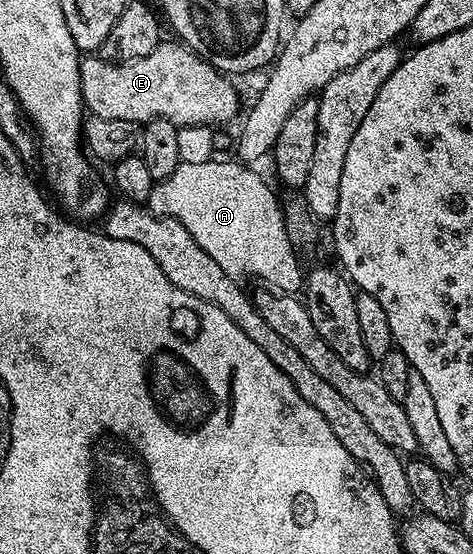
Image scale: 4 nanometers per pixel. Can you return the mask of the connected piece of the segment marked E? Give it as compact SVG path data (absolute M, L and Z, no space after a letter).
M160 41L145 57L137 57L133 61L111 63L102 57L87 57L80 62L81 97L83 106L97 117L109 117L142 125L150 119L164 119L174 123L176 127L201 127L204 125L227 125L239 111L239 95L224 72L219 71L203 56L192 51L186 43Z

